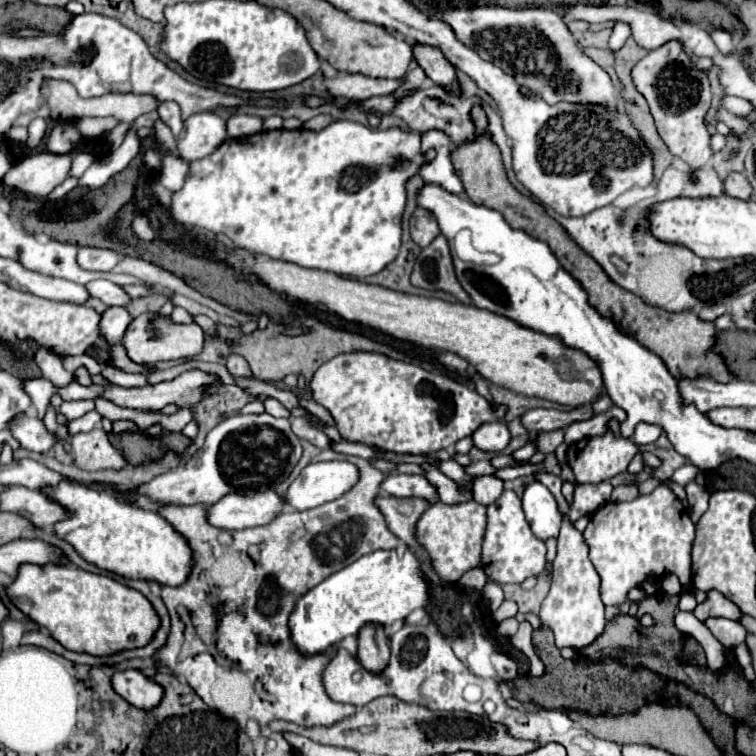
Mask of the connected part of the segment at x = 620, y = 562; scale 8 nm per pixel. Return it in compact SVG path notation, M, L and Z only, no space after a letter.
M662 482L652 494L640 494L630 502L608 502L590 518L584 530L584 542L590 550L590 560L602 578L602 602L606 606L620 606L628 600L628 592L640 586L646 578L654 576L658 580L668 574L676 574L682 584L692 580L690 572L690 552L694 542L694 524L688 516L688 510L670 490L670 482Z

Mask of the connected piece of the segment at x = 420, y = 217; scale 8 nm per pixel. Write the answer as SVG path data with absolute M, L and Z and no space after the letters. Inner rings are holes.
M416 208L416 212L410 218L410 232L412 232L412 240L420 248L426 248L440 234L440 228L432 212L424 208Z

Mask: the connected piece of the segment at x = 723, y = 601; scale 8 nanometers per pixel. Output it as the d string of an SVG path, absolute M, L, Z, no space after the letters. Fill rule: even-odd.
M708 592L708 600L704 604L698 604L698 608L694 610L694 616L702 622L708 616L722 616L722 618L738 620L740 614L742 612L736 608L736 604L732 604L728 598L720 596L720 592Z

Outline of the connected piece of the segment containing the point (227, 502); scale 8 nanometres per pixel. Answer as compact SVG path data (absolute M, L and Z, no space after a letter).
M272 490L258 492L256 496L232 492L208 506L208 522L222 530L242 530L268 524L268 520L274 520L280 512L280 494Z

